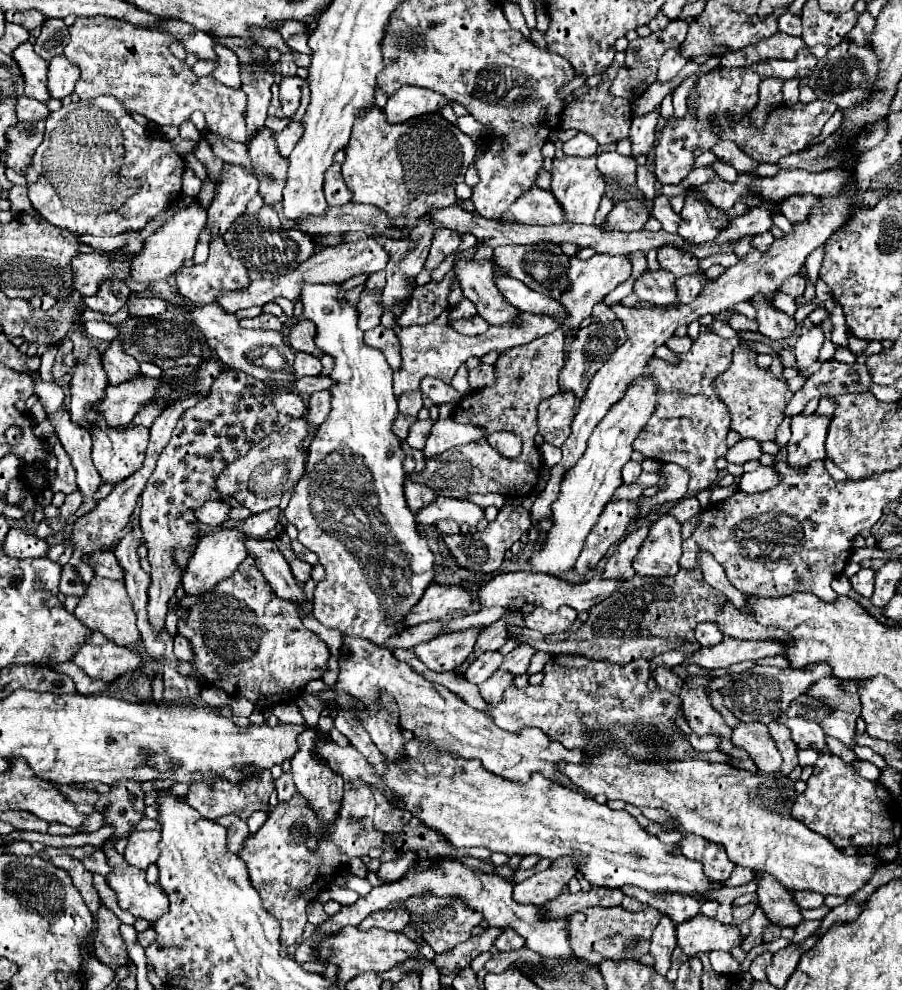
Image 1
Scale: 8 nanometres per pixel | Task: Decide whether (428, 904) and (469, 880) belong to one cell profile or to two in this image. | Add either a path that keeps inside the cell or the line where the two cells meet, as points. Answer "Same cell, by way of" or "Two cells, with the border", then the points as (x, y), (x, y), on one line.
Two cells, with the border (401, 902), (410, 899), (412, 896), (423, 896), (423, 893), (431, 892), (439, 897), (461, 898), (464, 904), (467, 904), (471, 909), (476, 909)

